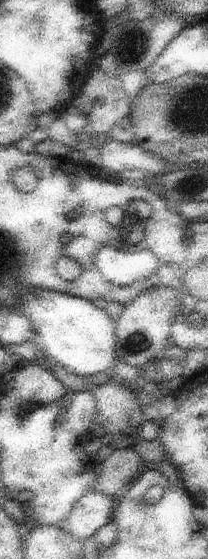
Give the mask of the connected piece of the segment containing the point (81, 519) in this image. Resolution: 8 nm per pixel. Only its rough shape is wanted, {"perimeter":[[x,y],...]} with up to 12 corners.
{"perimeter":[[90,491],[72,509],[69,530],[85,543],[114,521],[117,499]]}

